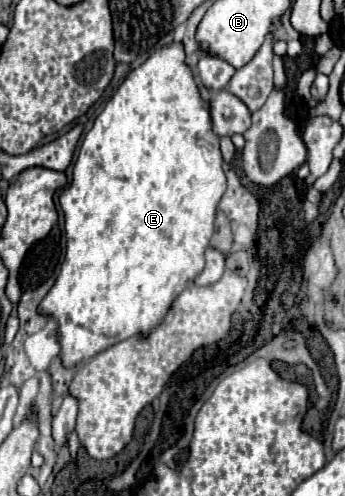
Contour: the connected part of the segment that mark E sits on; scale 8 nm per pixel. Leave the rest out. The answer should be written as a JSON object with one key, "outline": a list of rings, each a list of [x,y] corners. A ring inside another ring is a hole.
{"outline":[[[172,42],[162,48],[158,48],[144,64],[140,64],[136,70],[132,70],[126,80],[120,84],[116,94],[108,100],[102,114],[94,120],[92,130],[84,136],[84,142],[80,146],[76,164],[74,164],[74,180],[72,184],[60,194],[60,206],[66,220],[66,260],[62,264],[62,272],[52,286],[52,290],[46,294],[38,310],[42,314],[54,316],[58,320],[58,332],[62,342],[62,364],[64,366],[76,366],[84,360],[96,356],[98,352],[106,350],[108,346],[130,338],[136,332],[148,332],[156,324],[162,322],[164,314],[168,312],[174,298],[188,286],[188,280],[194,280],[202,266],[204,266],[204,250],[208,248],[210,236],[214,232],[214,216],[218,202],[222,194],[226,192],[226,176],[222,170],[222,154],[220,154],[220,138],[212,130],[212,118],[210,118],[210,102],[202,100],[196,78],[192,68],[186,64],[186,52],[182,42]]]}

